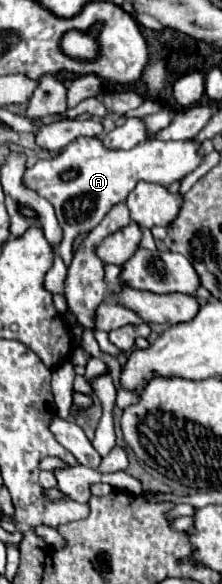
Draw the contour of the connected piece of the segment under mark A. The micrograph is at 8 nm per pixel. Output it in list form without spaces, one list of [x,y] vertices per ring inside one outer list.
[[[82,136],[70,142],[58,156],[50,160],[38,160],[24,172],[22,182],[26,188],[38,192],[54,206],[58,222],[64,226],[64,240],[58,246],[58,254],[68,266],[72,262],[72,242],[80,232],[98,226],[104,214],[114,204],[122,202],[140,180],[162,186],[170,186],[172,182],[182,180],[202,162],[202,156],[196,154],[198,148],[200,144],[192,140],[162,142],[148,138],[132,150],[108,150],[98,138]]]

